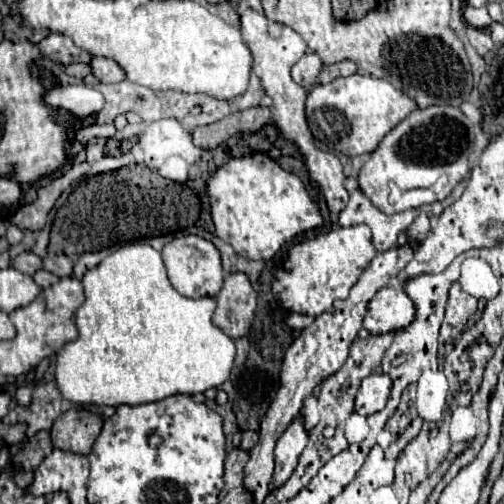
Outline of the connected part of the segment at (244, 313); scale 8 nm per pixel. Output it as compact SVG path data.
M231 273L225 277L223 289L217 293L217 311L213 323L227 333L233 341L247 337L255 317L255 291L243 273Z

